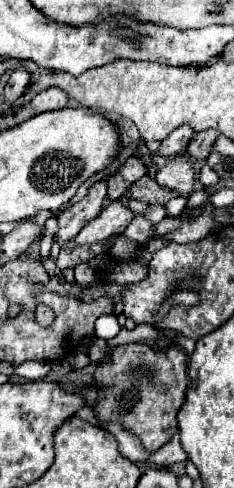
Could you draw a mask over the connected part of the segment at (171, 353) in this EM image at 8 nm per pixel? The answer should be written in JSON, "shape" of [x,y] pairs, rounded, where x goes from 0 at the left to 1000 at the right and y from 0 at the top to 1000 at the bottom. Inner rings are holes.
{"shape":[[[615,701],[496,709],[462,721],[462,730],[436,738],[402,766],[402,783],[419,791],[453,791],[436,803],[419,803],[402,844],[444,865],[513,865],[538,881],[598,898],[607,914],[632,926],[667,926],[761,885],[752,848],[786,824],[803,791],[795,758],[803,730],[786,717],[752,709],[692,717]],[[590,746],[650,746],[650,754],[667,754],[667,770],[650,770],[632,787],[581,787],[581,779],[538,775],[538,762]]]}

